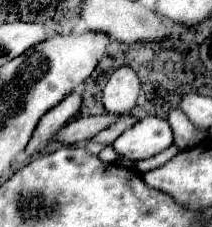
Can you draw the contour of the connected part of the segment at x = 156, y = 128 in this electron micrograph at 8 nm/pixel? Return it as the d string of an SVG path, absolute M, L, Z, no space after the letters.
M145 117L137 121L131 129L123 131L115 139L113 149L121 153L123 159L139 161L161 153L171 143L173 143L173 131L165 119Z

